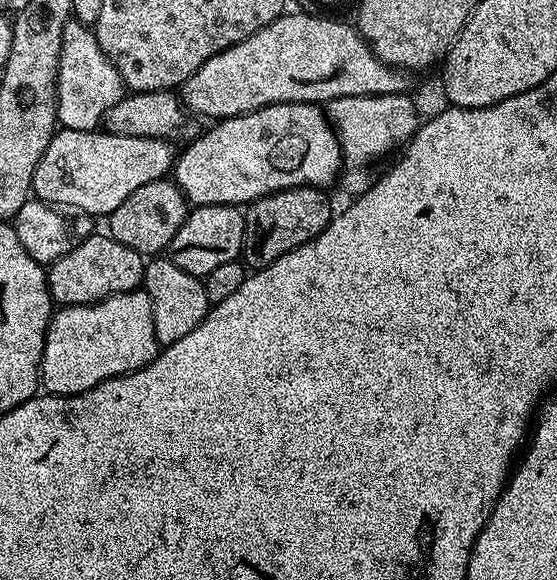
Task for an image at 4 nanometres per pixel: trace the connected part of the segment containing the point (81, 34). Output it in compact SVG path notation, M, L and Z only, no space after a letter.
M69 19L61 39L60 62L56 72L57 122L65 129L95 130L101 124L101 114L107 115L126 96L126 86L114 63L110 63L107 55L101 51L96 34L89 26Z

